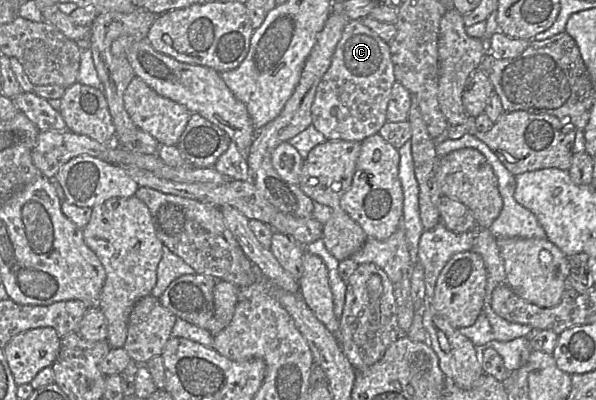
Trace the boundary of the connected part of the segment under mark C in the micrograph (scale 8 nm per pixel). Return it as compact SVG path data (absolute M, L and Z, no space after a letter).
M359 19L349 21L331 64L316 88L311 106L312 125L326 140L362 141L378 133L386 122L386 110L395 82L388 43Z

